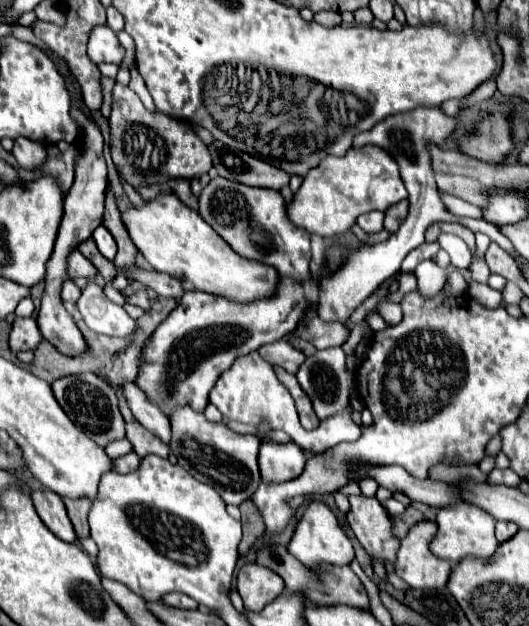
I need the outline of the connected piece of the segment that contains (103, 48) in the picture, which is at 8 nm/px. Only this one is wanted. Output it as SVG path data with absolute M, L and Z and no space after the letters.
M95 27L89 37L87 55L95 65L101 63L115 63L121 65L125 57L125 49L117 41L115 33L109 27Z

